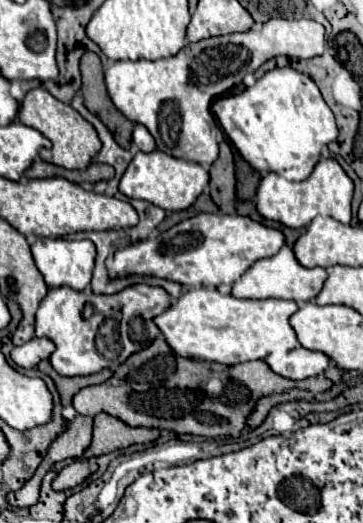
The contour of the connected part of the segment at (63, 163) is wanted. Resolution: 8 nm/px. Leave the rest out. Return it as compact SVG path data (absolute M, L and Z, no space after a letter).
M42 87L26 93L26 97L20 101L18 119L20 119L20 123L34 127L46 139L52 141L52 149L42 151L42 159L48 163L60 165L64 169L86 169L92 163L92 159L96 157L96 153L102 149L102 141L100 141L94 125L84 121L84 117L80 117L80 113L76 113L76 109L72 109L72 105L58 101Z

